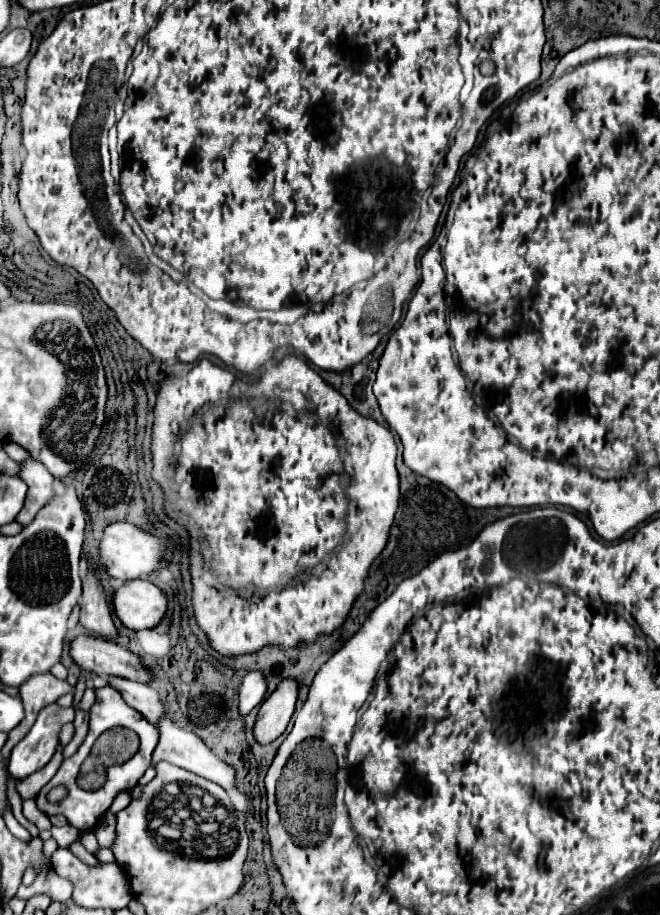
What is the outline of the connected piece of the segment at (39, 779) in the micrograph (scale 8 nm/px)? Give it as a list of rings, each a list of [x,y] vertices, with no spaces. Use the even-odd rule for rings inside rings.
[[[62,746],[58,748],[58,752],[54,754],[54,758],[38,772],[22,778],[22,780],[16,780],[16,790],[20,794],[22,800],[28,800],[28,798],[36,798],[38,792],[42,790],[42,786],[56,774],[56,770],[60,768],[62,764]]]

